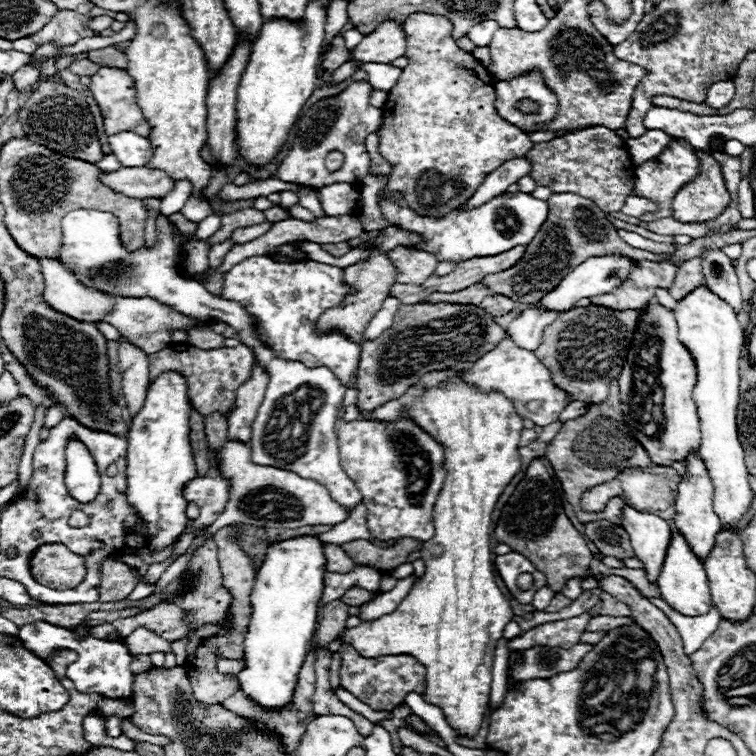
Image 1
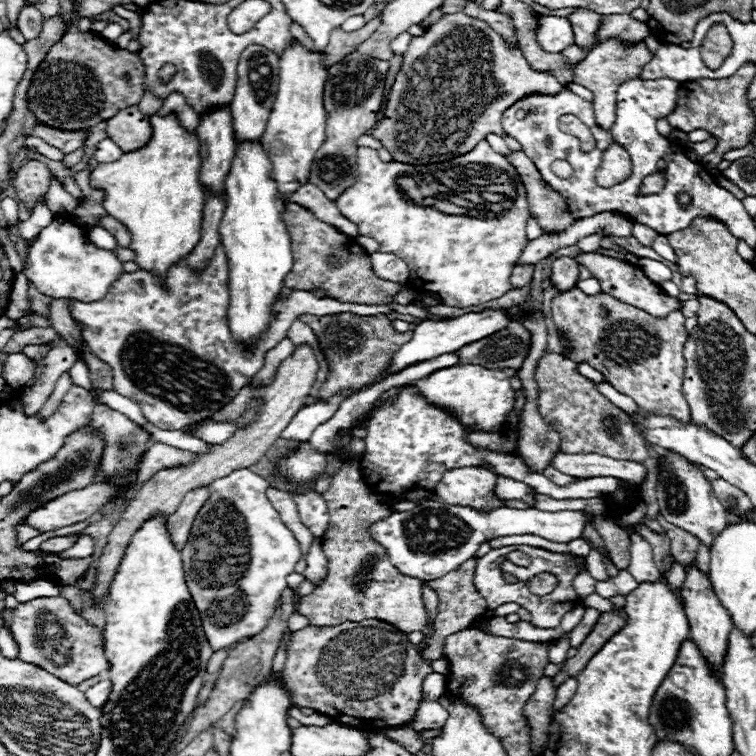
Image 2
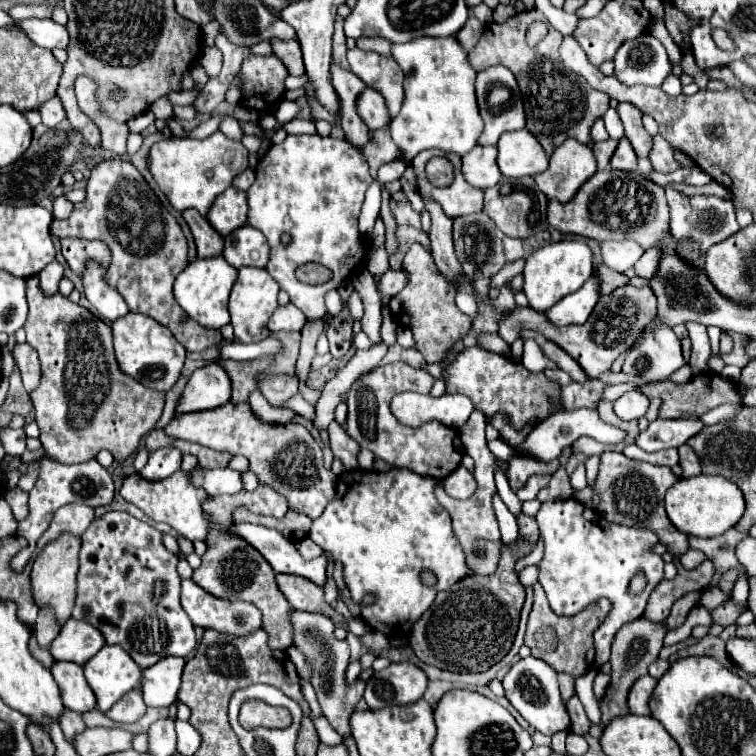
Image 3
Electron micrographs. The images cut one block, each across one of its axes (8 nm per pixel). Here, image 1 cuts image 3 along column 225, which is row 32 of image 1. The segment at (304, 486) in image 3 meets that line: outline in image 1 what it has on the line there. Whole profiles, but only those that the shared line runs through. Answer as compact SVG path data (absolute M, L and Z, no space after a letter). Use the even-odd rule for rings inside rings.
M410 14L404 22L406 32L406 58L408 66L394 88L388 92L388 100L382 108L384 120L378 130L380 146L378 152L392 166L388 184L378 192L378 200L402 194L406 204L420 216L440 218L458 206L462 206L482 184L482 180L500 164L512 158L524 156L534 142L516 126L510 126L496 112L494 80L490 72L472 54L460 50L452 38L452 22L438 14Z

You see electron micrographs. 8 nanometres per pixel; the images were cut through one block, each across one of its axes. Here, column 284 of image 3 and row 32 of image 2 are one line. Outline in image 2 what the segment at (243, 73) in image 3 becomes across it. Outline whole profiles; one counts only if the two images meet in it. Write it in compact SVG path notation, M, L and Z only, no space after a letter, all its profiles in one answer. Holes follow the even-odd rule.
M78 20L72 30L68 30L54 48L46 54L38 70L34 72L32 84L28 88L28 108L34 112L36 122L58 128L58 130L84 130L92 128L98 122L110 120L114 114L118 114L124 108L136 106L144 94L144 66L138 58L138 54L132 54L128 50L120 50L114 44L100 38L100 34L80 34L78 32Z

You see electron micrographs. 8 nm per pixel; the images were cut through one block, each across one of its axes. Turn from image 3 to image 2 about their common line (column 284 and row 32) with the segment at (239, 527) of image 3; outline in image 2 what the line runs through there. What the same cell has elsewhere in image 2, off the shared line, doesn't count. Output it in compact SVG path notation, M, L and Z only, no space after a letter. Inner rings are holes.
M540 16L538 20L538 42L546 52L562 52L574 44L574 32L568 18Z

